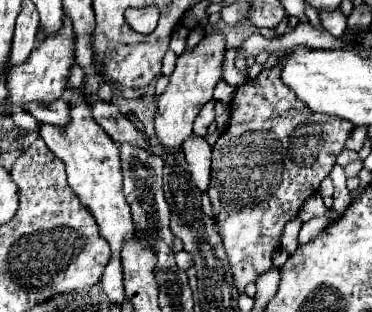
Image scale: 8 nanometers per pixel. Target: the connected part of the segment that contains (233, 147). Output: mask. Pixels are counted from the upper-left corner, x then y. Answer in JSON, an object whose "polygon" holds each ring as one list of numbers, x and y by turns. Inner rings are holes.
{"polygon":[[282,67,264,69,256,79,248,79,234,89,230,103,228,129,220,135,212,149,212,179,208,197,216,213,218,233,224,241,228,261,234,273,234,283,240,293,264,271,272,267,272,253,280,247,280,235,286,221,298,217,302,203,314,195,324,177,330,175,338,153,344,149,354,125,344,119,300,119,302,111,310,109,280,81]]}

